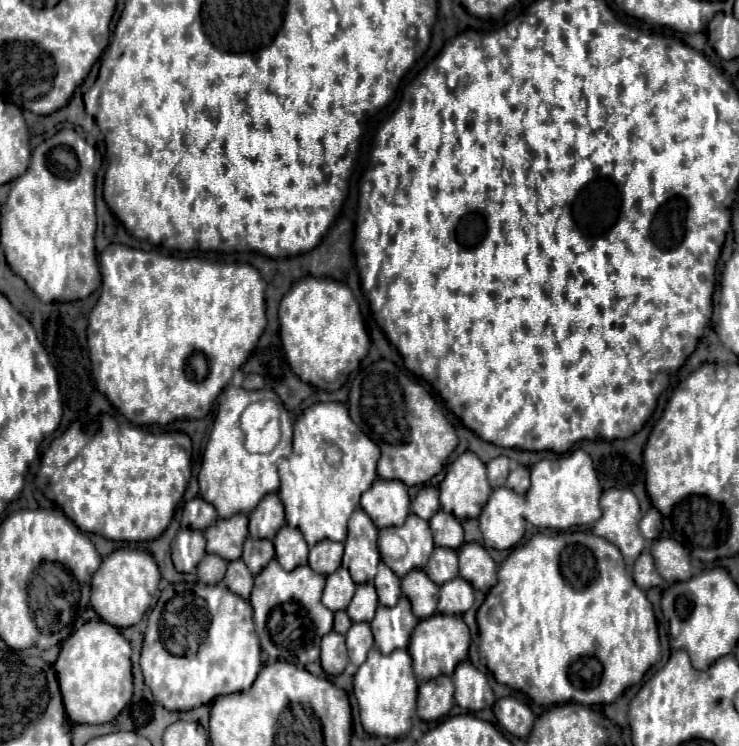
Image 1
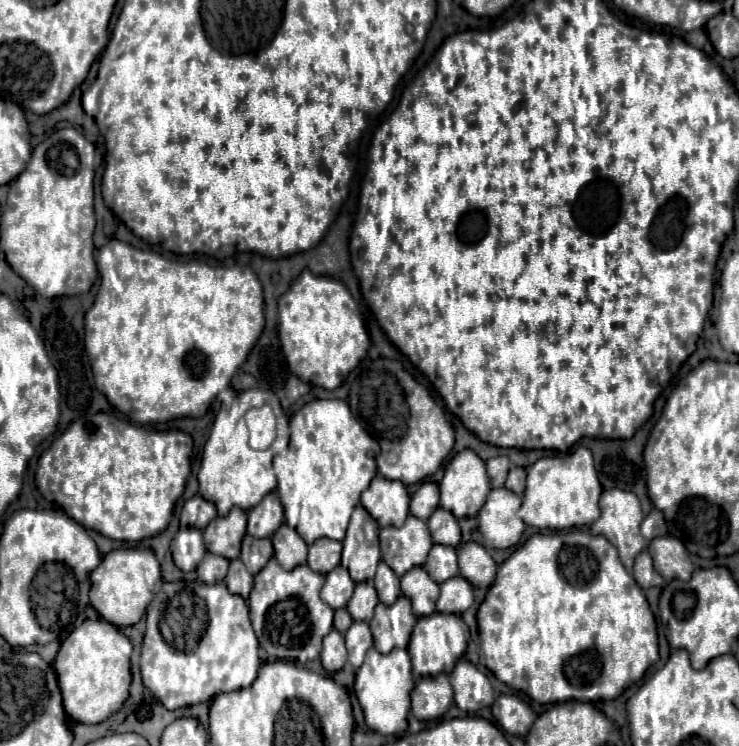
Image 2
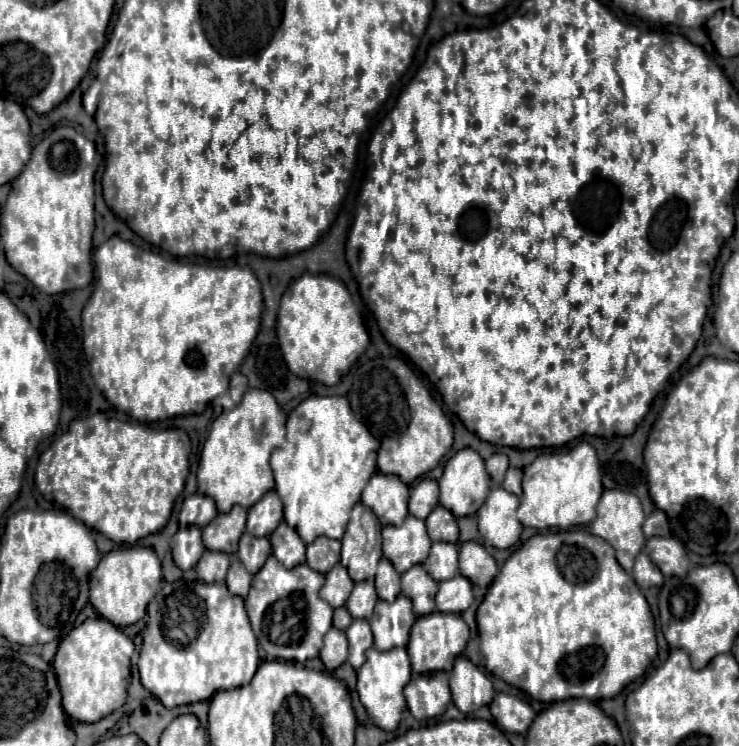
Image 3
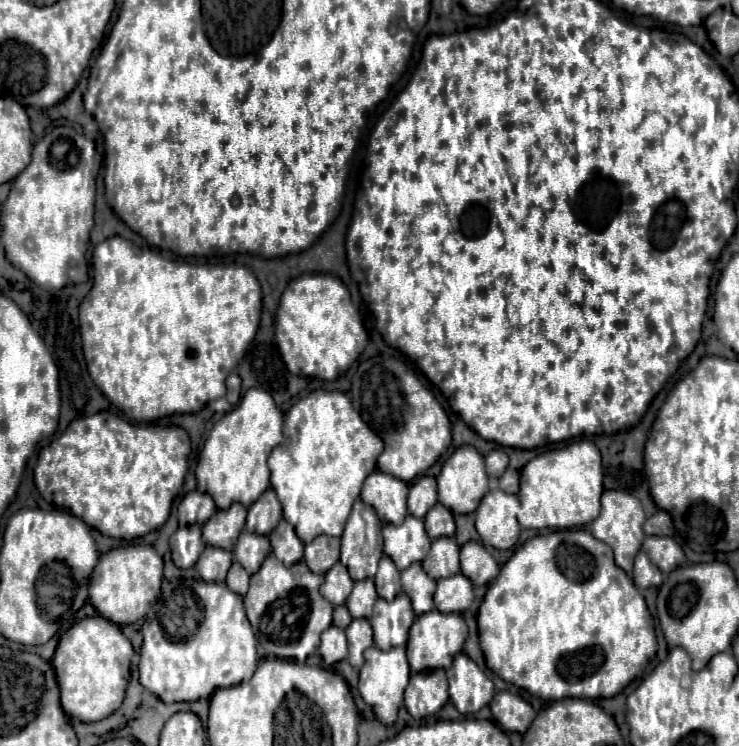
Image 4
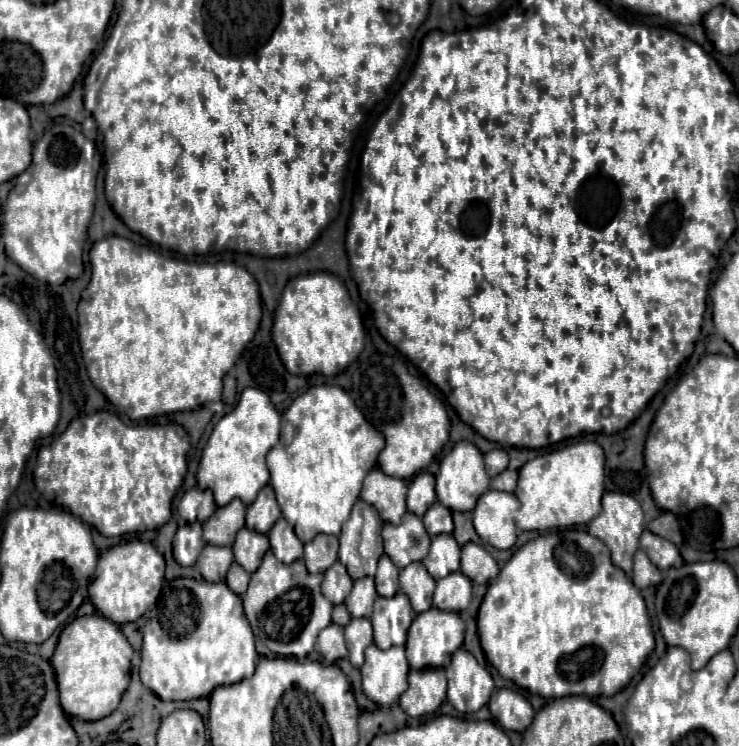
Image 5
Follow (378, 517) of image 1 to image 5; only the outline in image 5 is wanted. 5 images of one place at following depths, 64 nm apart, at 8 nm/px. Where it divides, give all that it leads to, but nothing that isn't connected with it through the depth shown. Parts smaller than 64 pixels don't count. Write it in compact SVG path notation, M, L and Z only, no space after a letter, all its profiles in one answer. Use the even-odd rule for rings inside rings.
M380 468L368 472L360 498L372 504L384 522L400 524L406 514L408 482L384 474Z

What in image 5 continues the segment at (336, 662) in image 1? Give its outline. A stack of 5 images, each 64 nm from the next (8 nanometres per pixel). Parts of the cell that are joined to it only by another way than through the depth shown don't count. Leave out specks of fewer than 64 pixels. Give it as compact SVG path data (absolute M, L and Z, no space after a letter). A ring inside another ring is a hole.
M330 624L328 628L324 628L318 636L318 644L316 650L324 656L324 660L328 664L332 664L334 660L340 660L348 654L346 650L346 642L344 642L344 630L336 624Z

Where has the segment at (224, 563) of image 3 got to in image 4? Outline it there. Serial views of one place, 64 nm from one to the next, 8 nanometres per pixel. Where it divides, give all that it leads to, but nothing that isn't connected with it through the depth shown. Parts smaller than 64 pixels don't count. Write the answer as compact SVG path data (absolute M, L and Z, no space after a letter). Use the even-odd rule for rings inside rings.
M206 546L200 560L196 562L196 572L202 576L204 582L224 582L230 564L232 564L232 552Z

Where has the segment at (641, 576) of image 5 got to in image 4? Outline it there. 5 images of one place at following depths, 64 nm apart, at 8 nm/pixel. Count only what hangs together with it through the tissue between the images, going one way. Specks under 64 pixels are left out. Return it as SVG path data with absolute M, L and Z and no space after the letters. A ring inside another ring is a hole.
M638 552L634 562L634 584L640 590L662 584L662 572L648 560L648 556L644 556L644 552Z

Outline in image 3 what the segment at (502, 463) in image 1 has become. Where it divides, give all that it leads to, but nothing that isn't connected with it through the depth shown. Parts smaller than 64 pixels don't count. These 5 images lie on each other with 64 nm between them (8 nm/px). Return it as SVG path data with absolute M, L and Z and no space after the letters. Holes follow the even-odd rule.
M494 454L486 460L486 472L492 478L492 486L502 484L506 470L508 470L508 456L506 454Z

